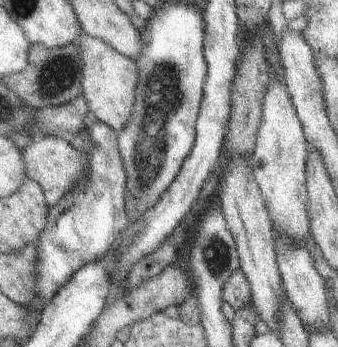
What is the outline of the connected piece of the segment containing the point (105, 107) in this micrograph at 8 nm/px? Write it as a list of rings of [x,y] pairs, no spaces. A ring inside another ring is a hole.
[[[87,33],[75,41],[82,59],[82,93],[88,103],[88,109],[101,121],[110,126],[110,129],[121,132],[130,121],[136,103],[136,88],[138,85],[138,69],[133,59],[120,55],[105,41],[90,37]]]

